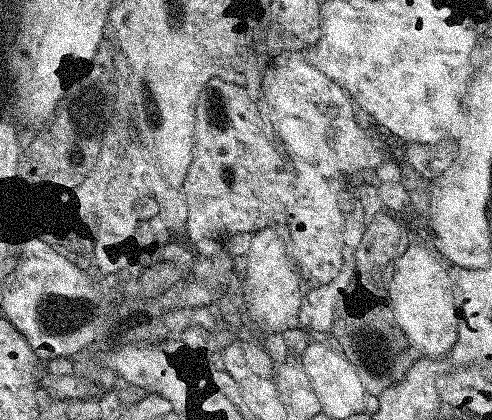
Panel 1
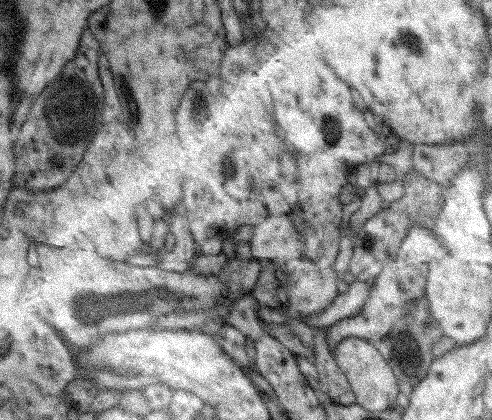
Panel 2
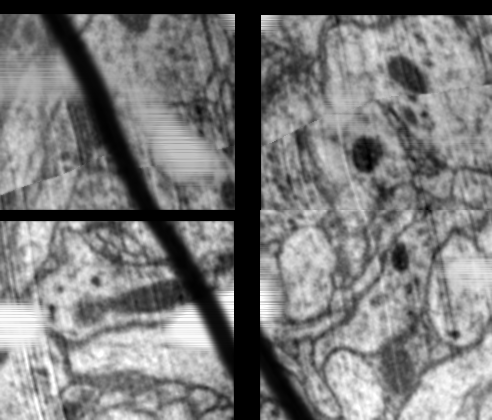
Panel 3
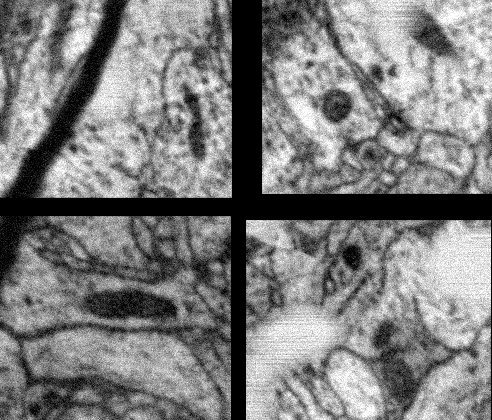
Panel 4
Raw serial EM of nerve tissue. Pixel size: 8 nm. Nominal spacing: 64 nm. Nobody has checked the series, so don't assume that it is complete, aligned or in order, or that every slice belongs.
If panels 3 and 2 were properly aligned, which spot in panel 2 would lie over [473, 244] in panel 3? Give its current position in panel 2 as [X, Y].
[441, 235]

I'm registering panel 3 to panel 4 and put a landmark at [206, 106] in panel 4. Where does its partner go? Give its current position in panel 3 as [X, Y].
[268, 153]

